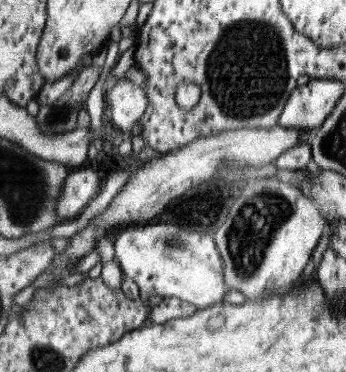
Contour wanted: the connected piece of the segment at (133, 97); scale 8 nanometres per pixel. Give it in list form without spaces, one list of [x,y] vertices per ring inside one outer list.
[[[129,79],[117,81],[108,90],[107,100],[111,108],[111,120],[121,133],[129,133],[149,106],[147,95],[141,86]]]

